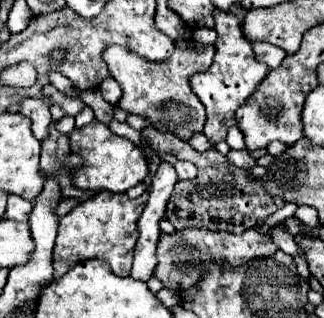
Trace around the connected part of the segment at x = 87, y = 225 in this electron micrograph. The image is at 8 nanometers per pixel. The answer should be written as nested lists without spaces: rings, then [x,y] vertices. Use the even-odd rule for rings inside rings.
[[[101,191],[95,197],[75,205],[65,217],[59,219],[59,233],[53,249],[55,277],[65,275],[75,263],[85,259],[103,259],[111,265],[115,275],[127,277],[131,271],[133,247],[139,237],[137,217],[141,217],[141,209],[145,207],[147,199],[149,191],[145,191],[141,197],[133,201],[125,193]]]

